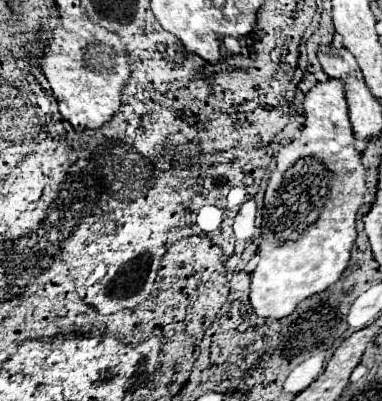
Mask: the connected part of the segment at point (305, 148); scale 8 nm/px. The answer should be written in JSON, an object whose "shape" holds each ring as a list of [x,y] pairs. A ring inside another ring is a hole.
{"shape":[[[330,78],[328,82],[318,82],[304,98],[304,118],[306,118],[306,124],[302,128],[302,136],[290,144],[286,144],[284,148],[280,148],[278,156],[276,156],[276,170],[272,172],[270,176],[270,182],[268,182],[268,188],[266,188],[266,198],[264,198],[264,220],[262,220],[262,244],[260,244],[260,250],[258,250],[258,256],[260,256],[260,262],[252,274],[252,288],[250,288],[250,302],[254,306],[254,312],[262,318],[274,318],[274,320],[280,320],[280,316],[288,316],[296,310],[296,306],[326,290],[328,286],[332,286],[340,276],[342,272],[346,270],[348,266],[348,260],[350,260],[350,250],[352,250],[352,244],[356,240],[356,214],[358,214],[358,208],[362,206],[362,200],[364,200],[364,194],[366,194],[366,168],[362,166],[360,162],[360,152],[356,150],[356,138],[354,138],[354,132],[352,132],[352,126],[350,126],[350,120],[348,120],[348,104],[346,104],[346,98],[344,98],[344,84],[336,78]]]}

